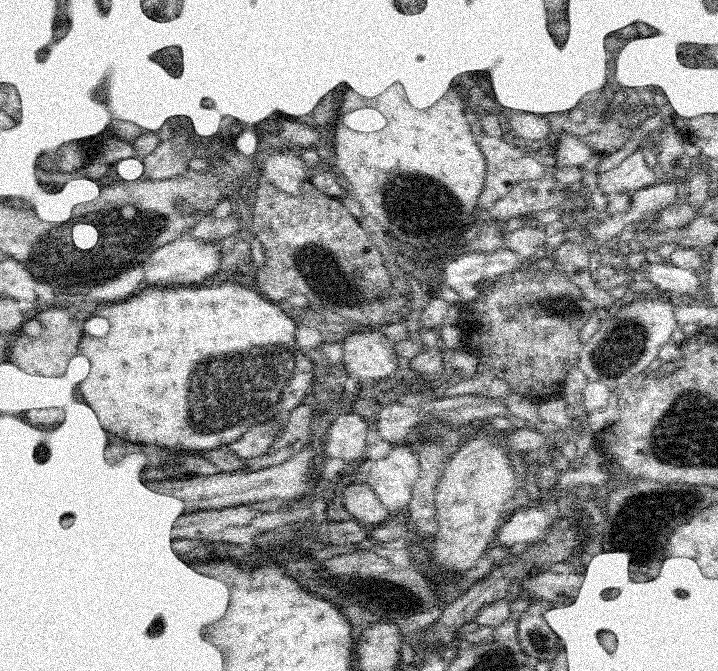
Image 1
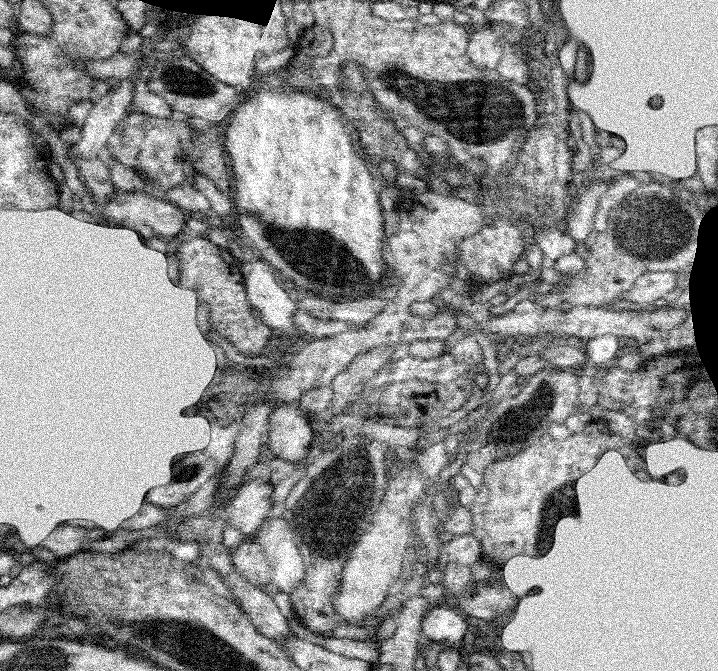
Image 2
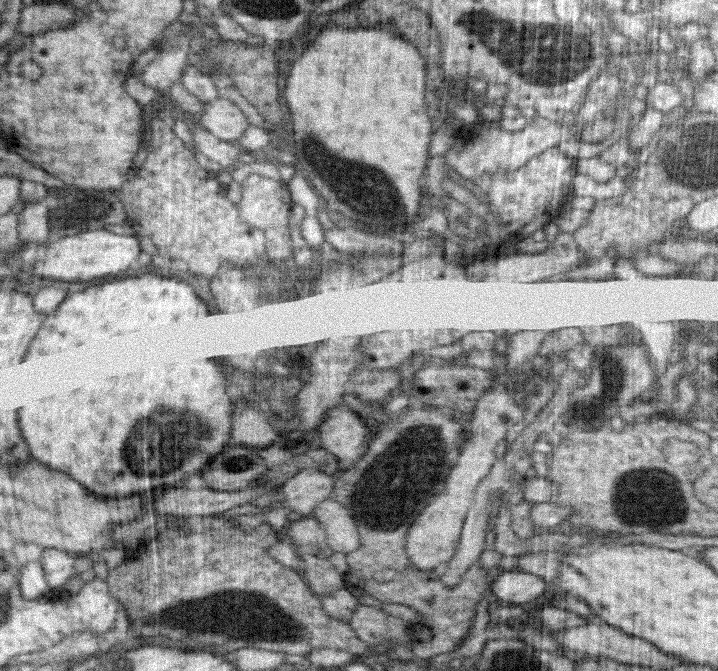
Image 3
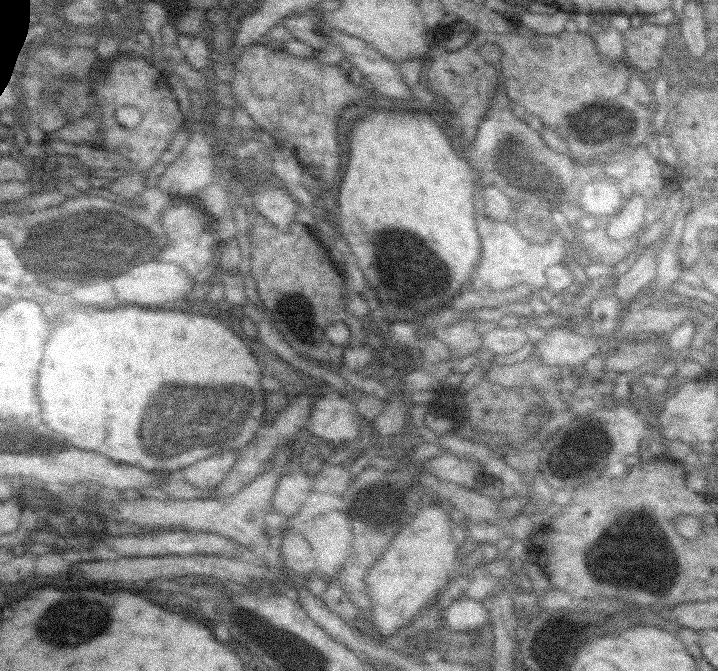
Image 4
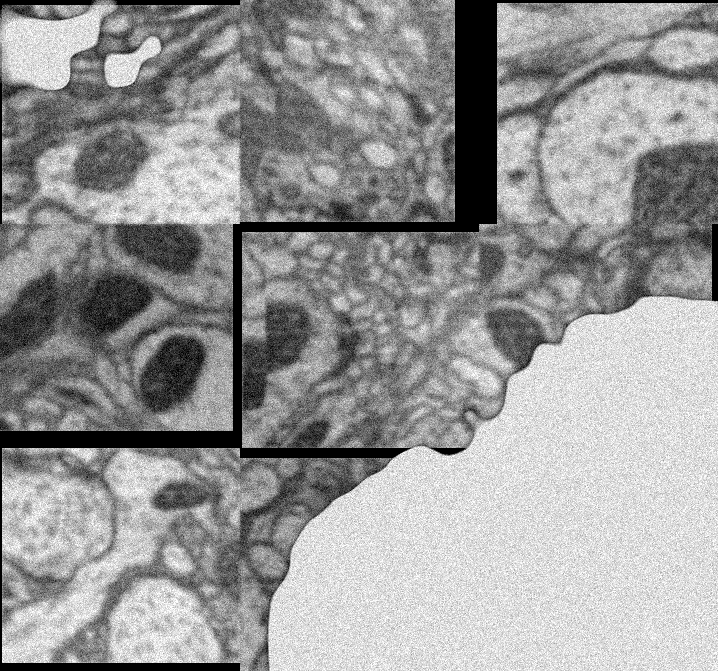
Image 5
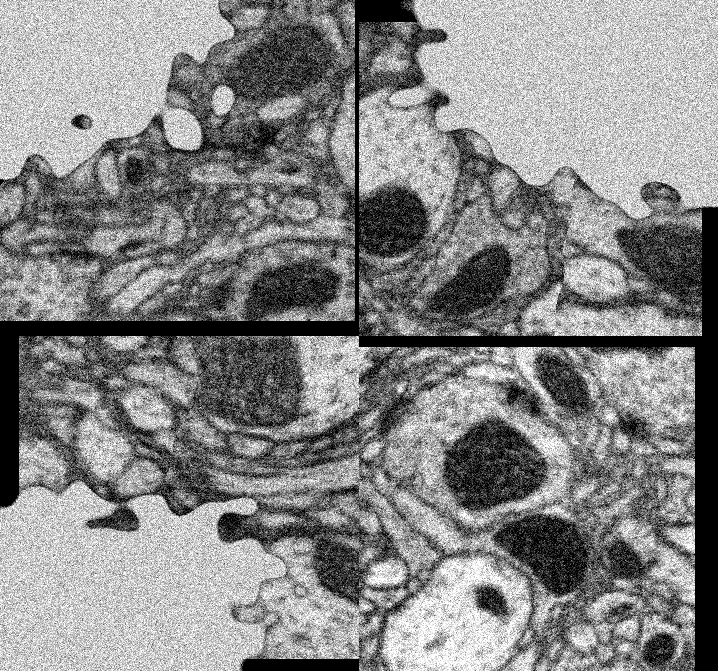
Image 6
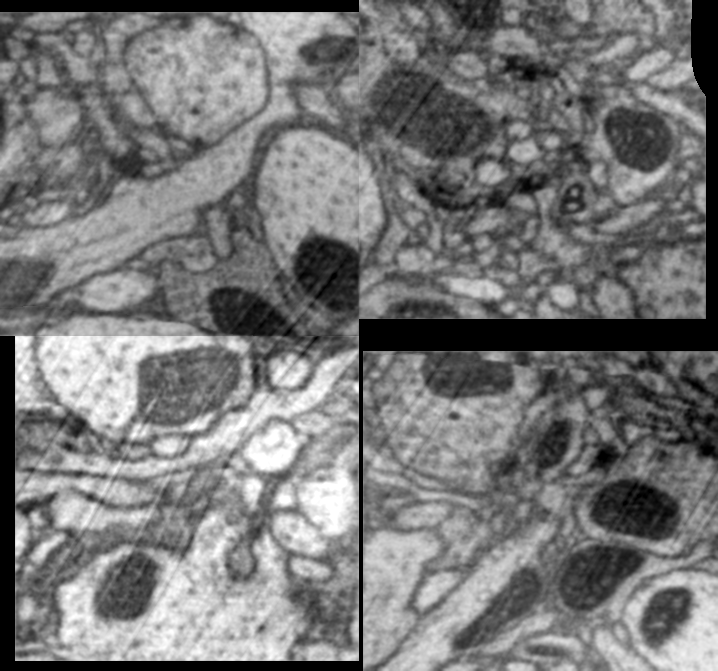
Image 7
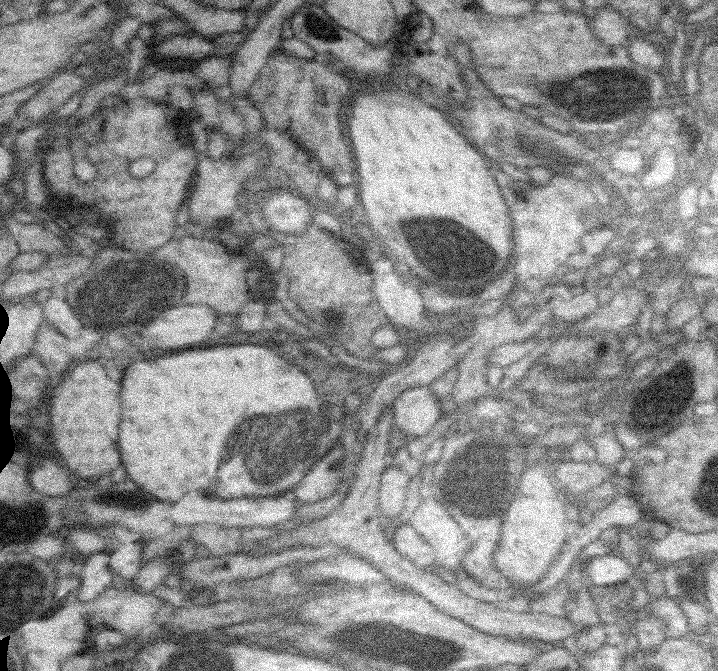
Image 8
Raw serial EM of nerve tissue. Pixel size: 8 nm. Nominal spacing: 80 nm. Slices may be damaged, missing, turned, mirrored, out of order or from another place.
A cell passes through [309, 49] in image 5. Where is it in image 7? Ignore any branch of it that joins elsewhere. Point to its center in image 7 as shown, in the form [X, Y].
[469, 65]

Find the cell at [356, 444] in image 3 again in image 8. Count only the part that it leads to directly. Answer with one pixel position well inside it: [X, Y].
[418, 411]

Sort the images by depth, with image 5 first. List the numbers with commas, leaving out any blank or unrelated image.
5, 7, 6, 1, 4, 8, 2, 3

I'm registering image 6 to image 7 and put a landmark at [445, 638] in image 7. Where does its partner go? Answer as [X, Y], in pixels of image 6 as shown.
[690, 584]

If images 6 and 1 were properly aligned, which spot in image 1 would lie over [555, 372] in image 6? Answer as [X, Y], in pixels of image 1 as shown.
[623, 347]

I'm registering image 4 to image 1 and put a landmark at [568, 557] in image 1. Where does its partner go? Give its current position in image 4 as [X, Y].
[482, 652]

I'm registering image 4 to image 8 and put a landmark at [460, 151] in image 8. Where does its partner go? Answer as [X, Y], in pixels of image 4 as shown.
[450, 161]

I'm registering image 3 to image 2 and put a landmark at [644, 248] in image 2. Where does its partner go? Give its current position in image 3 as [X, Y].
[695, 172]

